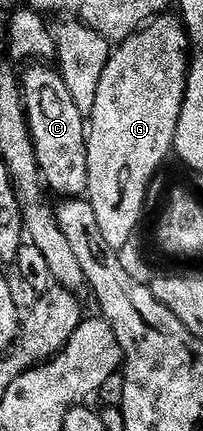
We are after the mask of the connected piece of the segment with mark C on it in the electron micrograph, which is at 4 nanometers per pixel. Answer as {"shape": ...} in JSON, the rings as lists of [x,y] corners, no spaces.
{"shape":[[[32,68],[23,74],[25,116],[43,183],[49,189],[52,187],[60,198],[80,198],[88,190],[86,118],[79,113],[59,71],[51,70]]]}

